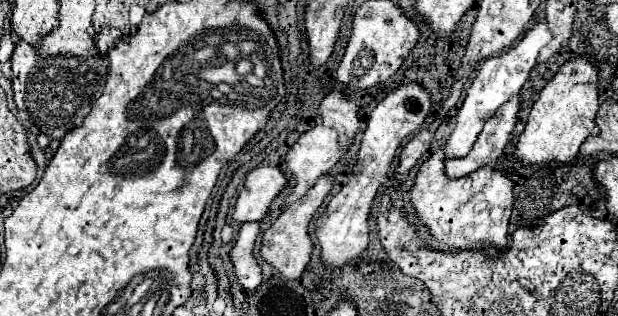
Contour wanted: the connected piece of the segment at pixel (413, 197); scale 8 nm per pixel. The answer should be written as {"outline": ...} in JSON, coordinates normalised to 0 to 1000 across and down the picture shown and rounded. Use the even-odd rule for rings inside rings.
{"outline":[[[709,468],[696,487],[693,506],[683,513],[673,551],[673,582],[663,601],[663,639],[673,658],[680,696],[702,741],[702,753],[725,785],[754,791],[773,766],[793,766],[816,791],[832,639],[828,570],[793,525],[767,538],[751,563],[725,563],[718,551],[718,506],[718,468]]]}

